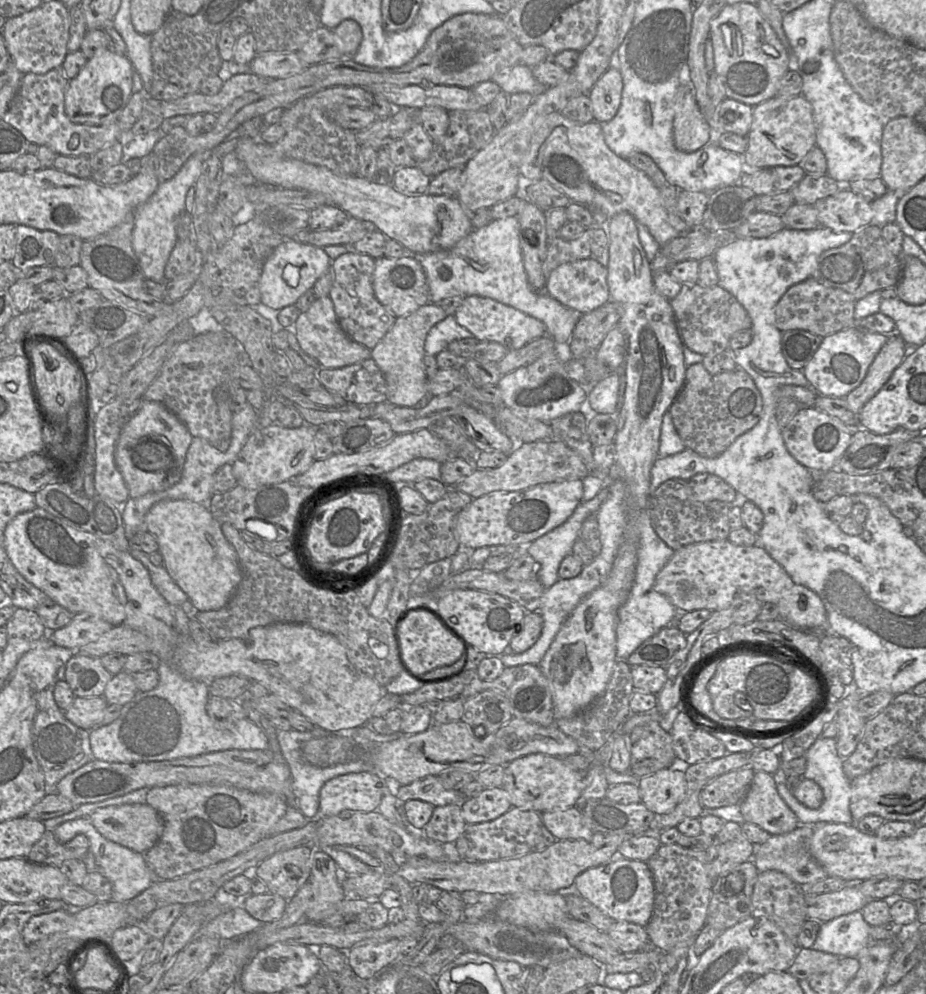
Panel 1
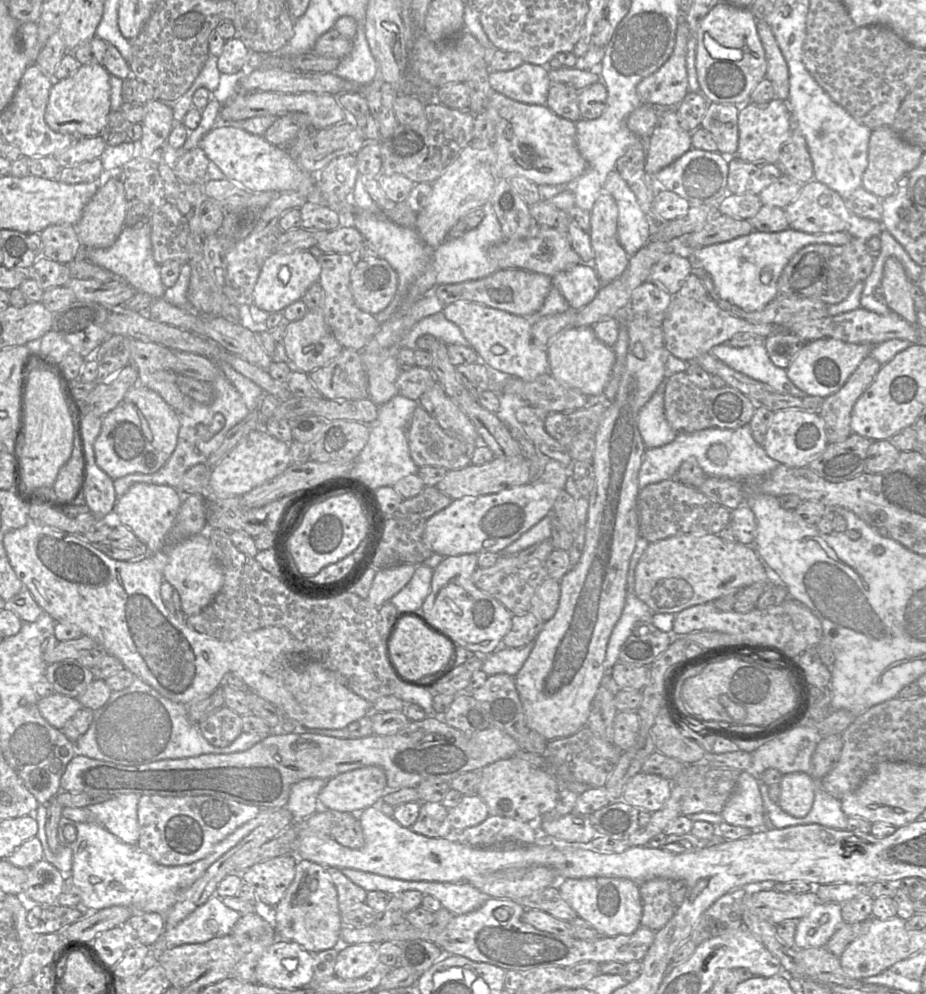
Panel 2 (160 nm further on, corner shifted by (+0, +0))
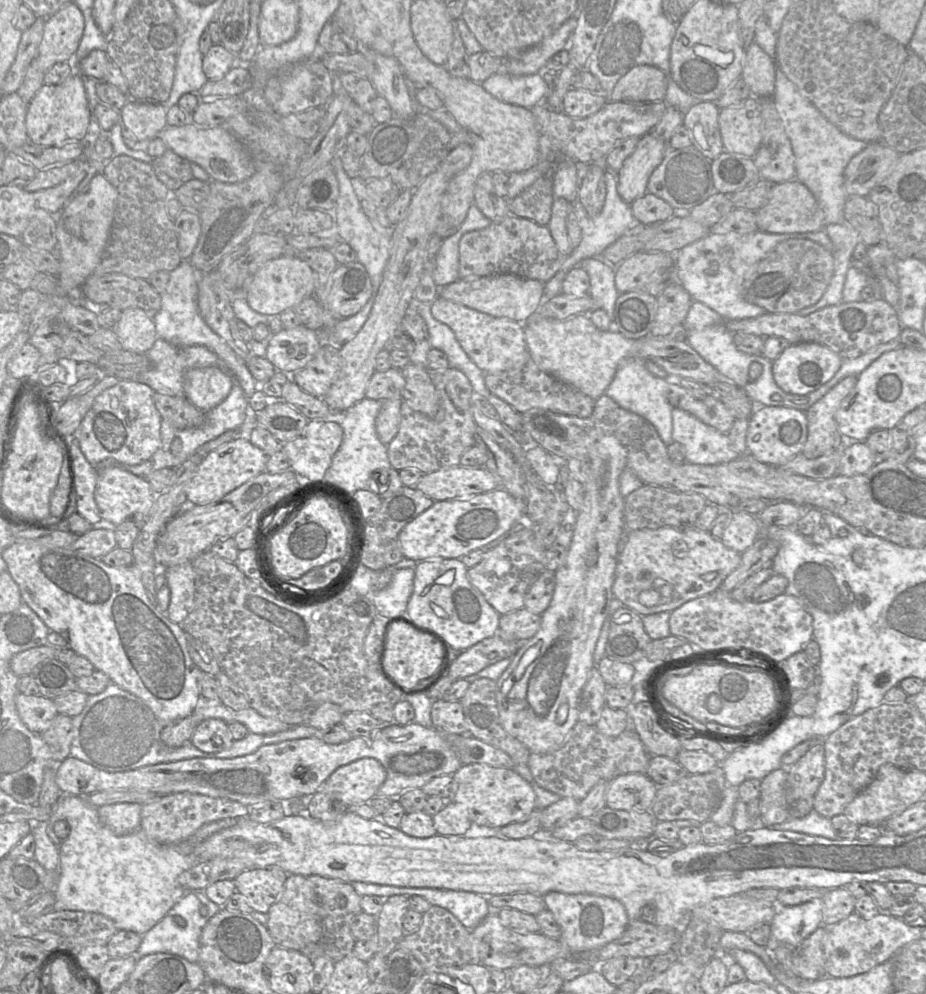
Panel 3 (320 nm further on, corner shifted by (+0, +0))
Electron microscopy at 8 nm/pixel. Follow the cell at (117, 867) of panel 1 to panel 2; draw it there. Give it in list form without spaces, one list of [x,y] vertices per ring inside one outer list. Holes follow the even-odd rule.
[[[278,808],[261,809],[254,819],[217,843],[205,858],[181,866],[168,867],[156,863],[138,845],[123,843],[97,822],[78,823],[61,817],[57,834],[65,839],[63,830],[66,825],[73,825],[77,829],[76,840],[69,843],[73,855],[71,877],[81,891],[81,907],[86,912],[96,912],[112,906],[127,906],[135,914],[166,914],[183,891],[191,887],[226,852],[265,823],[275,809]]]

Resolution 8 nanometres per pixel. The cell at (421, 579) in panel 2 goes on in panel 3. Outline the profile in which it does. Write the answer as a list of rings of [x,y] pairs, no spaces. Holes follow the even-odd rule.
[[[415,568],[396,570],[390,584],[380,590],[371,591],[370,599],[378,615],[389,618],[406,613],[409,599],[414,588]]]

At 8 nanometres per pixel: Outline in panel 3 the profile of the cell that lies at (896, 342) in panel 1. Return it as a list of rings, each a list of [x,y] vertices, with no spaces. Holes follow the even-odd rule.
[[[848,376],[834,386],[806,412],[807,439],[801,454],[807,459],[824,456],[843,447],[835,413],[842,401],[854,389],[858,376]]]

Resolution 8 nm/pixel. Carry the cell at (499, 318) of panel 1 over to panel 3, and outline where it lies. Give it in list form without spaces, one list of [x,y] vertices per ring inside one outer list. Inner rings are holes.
[[[439,296],[431,303],[431,314],[454,332],[463,350],[485,374],[519,369],[532,359],[525,341],[524,323],[494,317]]]

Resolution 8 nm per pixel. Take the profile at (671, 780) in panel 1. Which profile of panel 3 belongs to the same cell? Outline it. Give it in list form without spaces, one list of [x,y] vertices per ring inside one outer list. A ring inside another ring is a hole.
[[[647,774],[617,775],[608,781],[606,806],[616,810],[649,811],[657,789]]]

